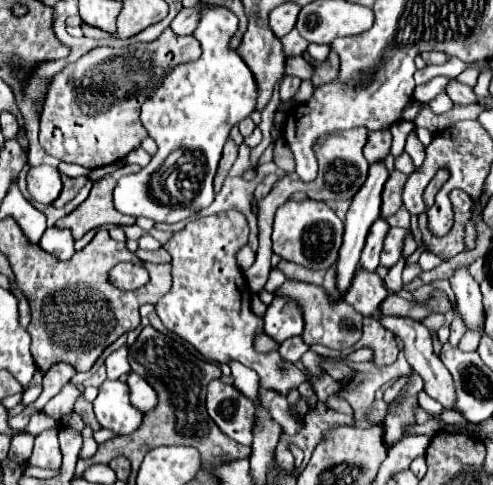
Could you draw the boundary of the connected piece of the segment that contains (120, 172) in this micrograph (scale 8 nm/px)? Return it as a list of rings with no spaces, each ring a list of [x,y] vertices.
[[[123,165],[117,171],[105,175],[101,181],[97,181],[89,193],[89,197],[67,217],[59,219],[55,223],[57,229],[69,229],[73,233],[73,239],[81,239],[87,231],[97,229],[101,225],[133,225],[135,217],[123,215],[115,211],[113,207],[113,187],[115,183],[129,173],[137,173],[139,165]]]

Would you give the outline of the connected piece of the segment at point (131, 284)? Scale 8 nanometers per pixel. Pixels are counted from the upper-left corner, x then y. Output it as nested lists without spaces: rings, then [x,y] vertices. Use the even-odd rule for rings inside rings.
[[[119,263],[109,271],[109,283],[113,287],[119,287],[121,291],[133,291],[137,287],[143,287],[147,281],[149,281],[149,273],[143,265]]]

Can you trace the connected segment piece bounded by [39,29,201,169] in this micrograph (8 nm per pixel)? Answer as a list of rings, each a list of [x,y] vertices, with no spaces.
[[[165,29],[151,43],[129,43],[125,47],[95,47],[87,51],[75,63],[67,65],[61,73],[57,73],[51,83],[41,113],[41,133],[39,133],[41,147],[59,161],[77,163],[87,169],[105,167],[125,159],[147,137],[145,127],[139,123],[139,107],[149,97],[147,85],[159,85],[163,81],[163,75],[167,75],[167,71],[171,71],[179,63],[195,61],[199,59],[199,55],[201,47],[193,35],[179,37],[171,29]]]

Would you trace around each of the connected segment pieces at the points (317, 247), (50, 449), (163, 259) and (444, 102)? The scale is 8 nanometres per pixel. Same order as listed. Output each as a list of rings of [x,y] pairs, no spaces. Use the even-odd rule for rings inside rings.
[[[289,201],[275,213],[273,223],[273,253],[285,261],[293,261],[307,269],[327,271],[335,259],[339,259],[339,247],[343,241],[343,221],[323,201]]]
[[[57,429],[43,431],[35,439],[35,447],[33,447],[29,461],[37,467],[61,469],[61,451],[59,451],[59,441],[57,441]]]
[[[161,247],[157,251],[143,251],[143,249],[137,249],[137,255],[141,261],[149,261],[149,263],[169,263],[171,261],[171,255]]]
[[[437,95],[433,101],[429,101],[429,107],[431,107],[433,113],[441,115],[441,113],[445,113],[445,111],[449,111],[453,107],[453,101],[447,95]]]

